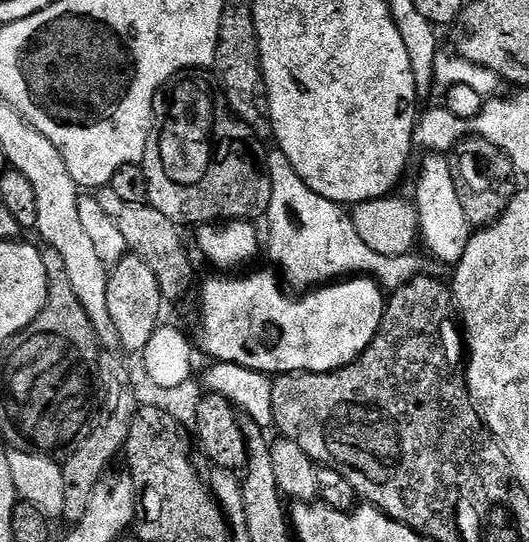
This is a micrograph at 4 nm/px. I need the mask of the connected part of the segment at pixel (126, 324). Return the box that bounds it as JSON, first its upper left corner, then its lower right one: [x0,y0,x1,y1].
[107,254,163,352]

